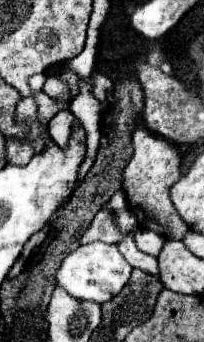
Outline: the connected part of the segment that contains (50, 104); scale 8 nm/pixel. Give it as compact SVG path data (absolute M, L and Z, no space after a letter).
M34 97L38 101L38 119L40 119L40 125L46 129L48 127L48 121L60 111L60 109L66 109L68 105L66 103L60 103L60 101L54 101L50 97Z

